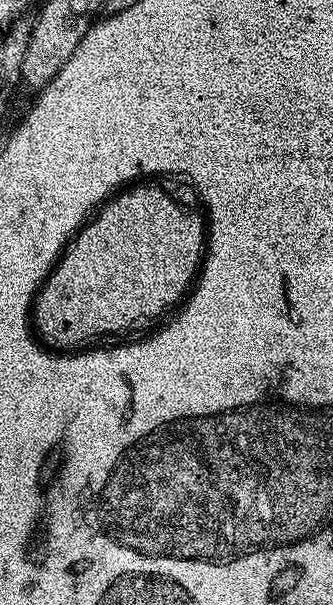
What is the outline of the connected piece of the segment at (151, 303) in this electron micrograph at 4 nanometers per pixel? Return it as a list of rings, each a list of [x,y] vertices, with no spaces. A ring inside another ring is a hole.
[[[141,185],[114,194],[77,232],[76,242],[97,243],[97,247],[70,246],[49,272],[49,278],[42,283],[33,300],[31,323],[46,348],[77,349],[92,344],[89,342],[100,335],[129,331],[148,319],[159,318],[164,311],[172,312],[186,298],[203,262],[206,224],[202,216],[200,219],[187,208],[180,207],[167,192],[157,187],[137,186]]]

